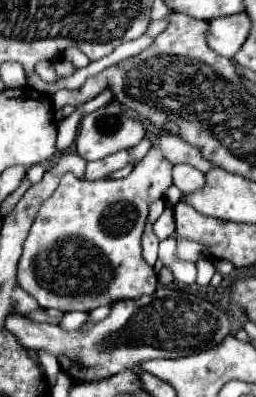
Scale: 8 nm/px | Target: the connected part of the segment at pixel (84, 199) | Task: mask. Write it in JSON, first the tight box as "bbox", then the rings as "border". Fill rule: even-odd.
{"bbox":[17,149,171,311],"border":[[[151,149],[133,171],[123,179],[97,179],[83,181],[75,175],[63,175],[55,193],[41,205],[29,237],[23,245],[19,259],[17,281],[19,285],[37,299],[41,307],[69,311],[91,311],[101,305],[109,305],[121,299],[139,299],[151,295],[157,289],[157,275],[153,267],[141,257],[141,235],[147,221],[149,201],[163,197],[171,187],[171,163],[163,159],[159,149]]]}

